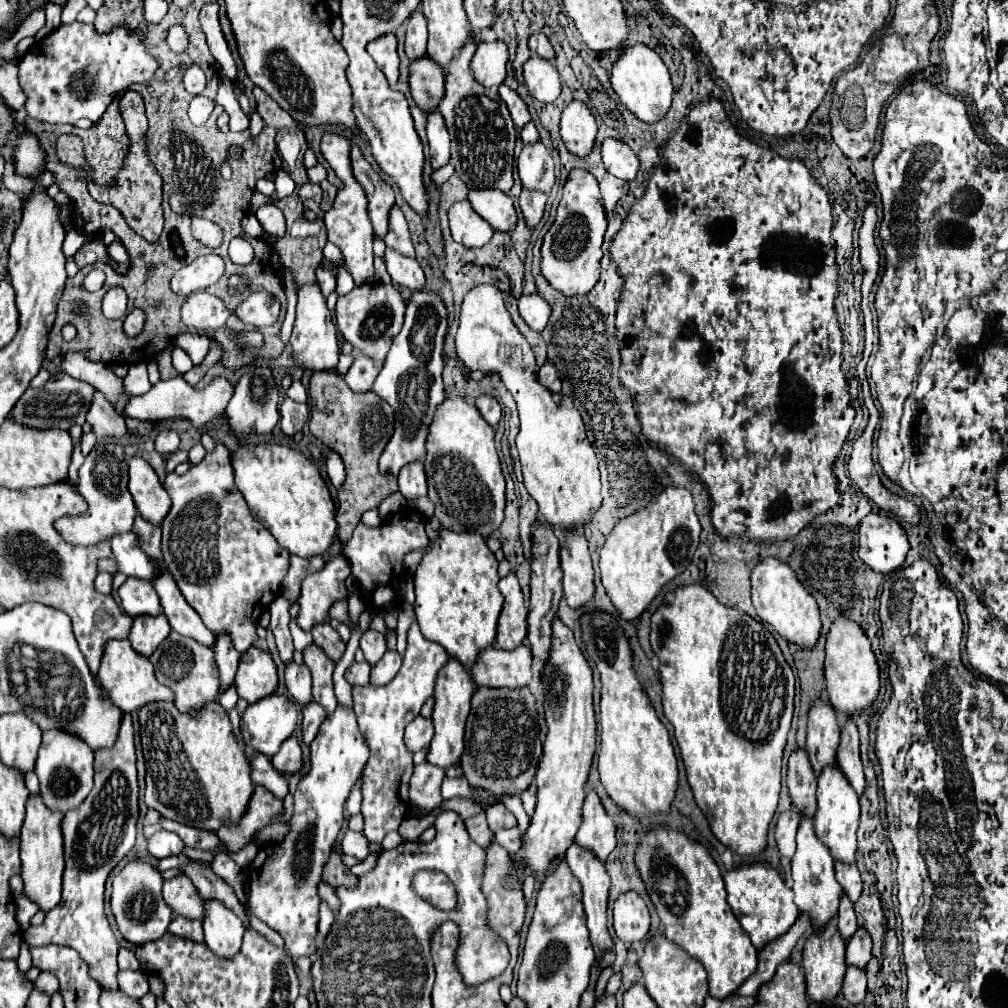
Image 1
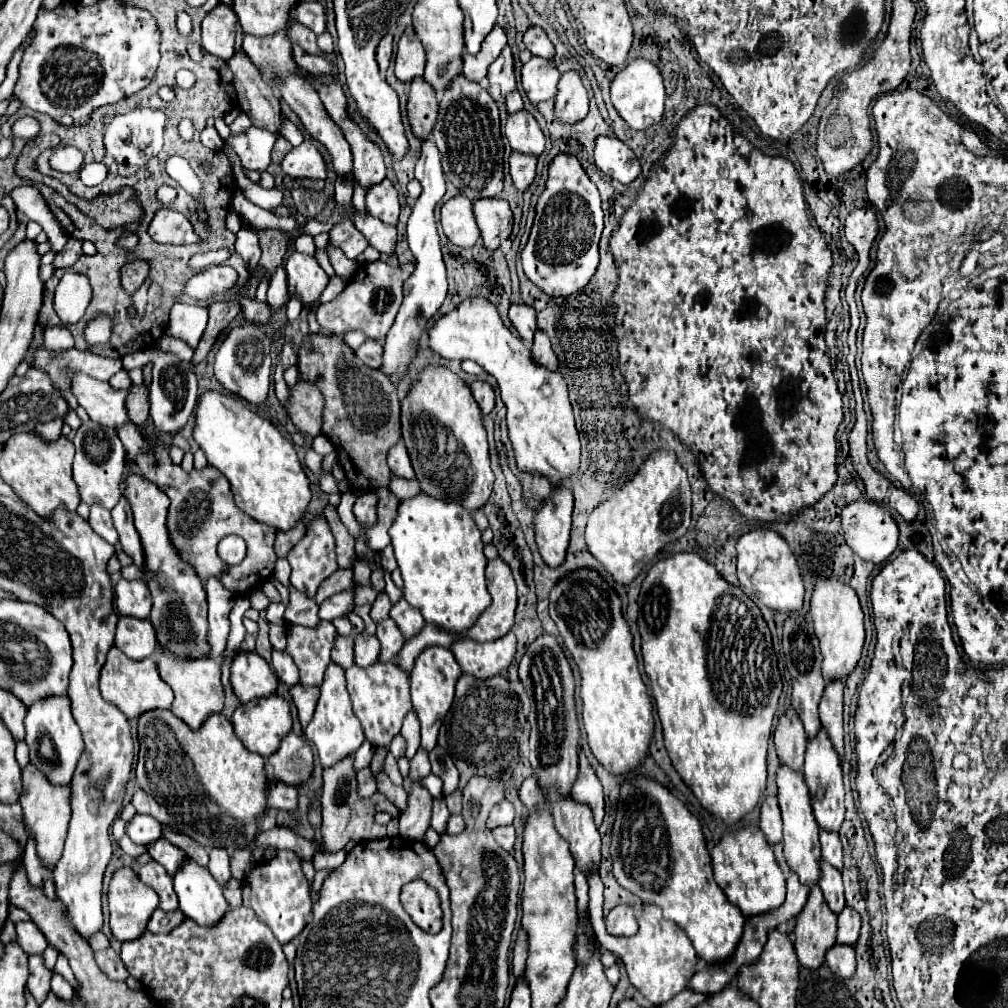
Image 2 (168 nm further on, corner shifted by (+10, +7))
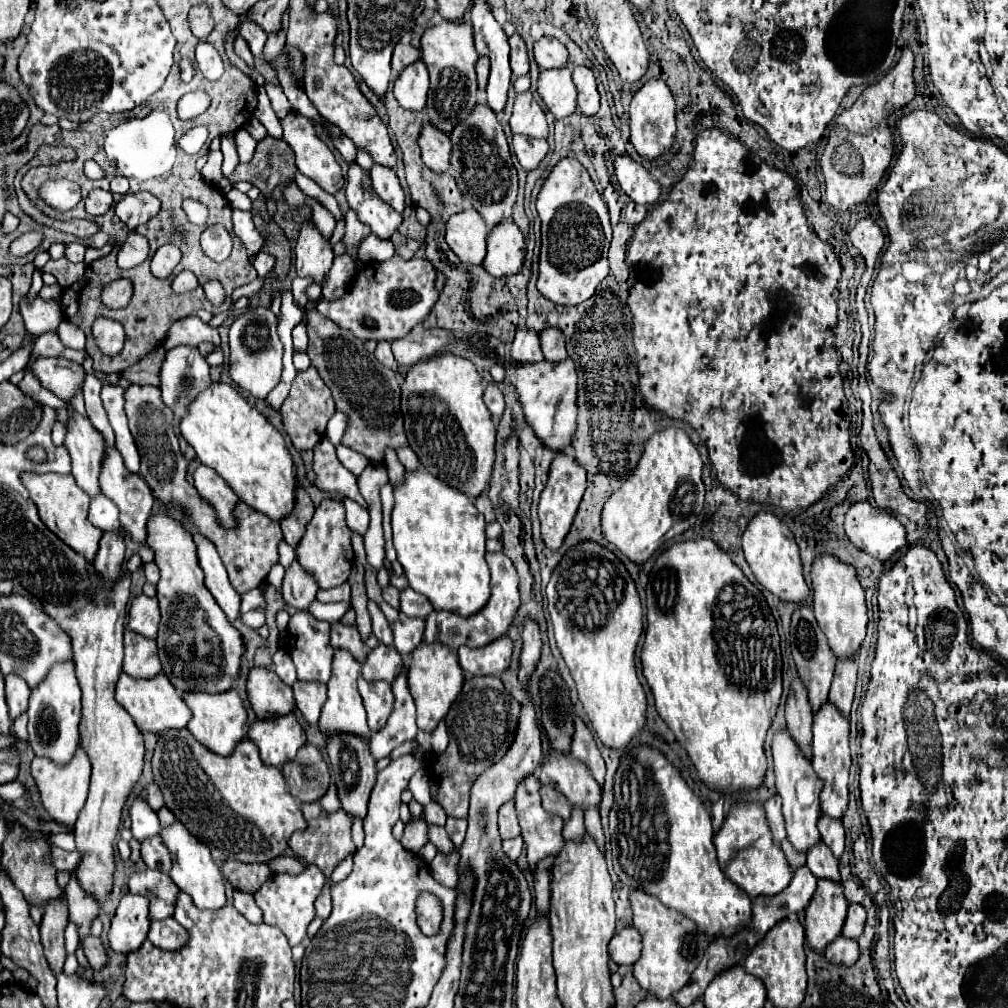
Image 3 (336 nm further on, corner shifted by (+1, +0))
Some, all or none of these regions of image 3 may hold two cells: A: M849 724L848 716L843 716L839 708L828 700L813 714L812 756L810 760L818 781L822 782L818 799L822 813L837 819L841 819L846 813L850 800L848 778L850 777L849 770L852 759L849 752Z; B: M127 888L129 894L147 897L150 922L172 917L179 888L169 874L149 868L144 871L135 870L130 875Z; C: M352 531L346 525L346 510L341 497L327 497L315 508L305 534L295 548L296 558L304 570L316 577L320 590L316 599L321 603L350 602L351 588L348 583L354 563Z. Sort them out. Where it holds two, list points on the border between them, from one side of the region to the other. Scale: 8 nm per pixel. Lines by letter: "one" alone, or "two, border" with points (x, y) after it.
A: one
B: one
C: two, border (347, 582), (342, 582), (331, 588), (320, 589)

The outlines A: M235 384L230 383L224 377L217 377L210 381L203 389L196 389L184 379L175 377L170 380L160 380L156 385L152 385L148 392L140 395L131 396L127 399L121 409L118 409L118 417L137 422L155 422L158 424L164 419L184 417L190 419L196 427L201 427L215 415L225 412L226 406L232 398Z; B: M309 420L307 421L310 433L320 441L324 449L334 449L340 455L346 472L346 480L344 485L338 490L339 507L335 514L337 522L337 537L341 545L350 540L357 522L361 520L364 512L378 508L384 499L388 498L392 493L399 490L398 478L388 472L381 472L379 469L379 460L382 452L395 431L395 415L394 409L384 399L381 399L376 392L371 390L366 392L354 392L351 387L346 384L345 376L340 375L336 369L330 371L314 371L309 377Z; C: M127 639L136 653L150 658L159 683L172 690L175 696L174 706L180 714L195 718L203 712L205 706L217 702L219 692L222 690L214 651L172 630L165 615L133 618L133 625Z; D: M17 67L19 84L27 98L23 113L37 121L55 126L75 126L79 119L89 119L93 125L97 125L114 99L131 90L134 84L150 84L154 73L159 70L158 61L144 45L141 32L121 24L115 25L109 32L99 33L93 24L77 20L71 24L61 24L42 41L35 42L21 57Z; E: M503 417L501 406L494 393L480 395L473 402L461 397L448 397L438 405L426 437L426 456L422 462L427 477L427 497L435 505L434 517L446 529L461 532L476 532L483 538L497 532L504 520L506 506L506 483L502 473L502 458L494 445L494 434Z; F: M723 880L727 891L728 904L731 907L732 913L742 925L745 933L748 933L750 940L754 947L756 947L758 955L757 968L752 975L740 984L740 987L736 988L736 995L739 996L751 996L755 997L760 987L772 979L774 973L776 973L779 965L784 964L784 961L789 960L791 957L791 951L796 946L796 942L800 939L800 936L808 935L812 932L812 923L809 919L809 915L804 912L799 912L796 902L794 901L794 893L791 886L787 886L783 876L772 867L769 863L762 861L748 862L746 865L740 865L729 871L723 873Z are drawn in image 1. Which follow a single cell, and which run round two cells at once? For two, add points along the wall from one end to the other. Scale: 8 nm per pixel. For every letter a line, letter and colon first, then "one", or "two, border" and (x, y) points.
A: one
B: one
C: two, border (173, 630), (160, 644), (148, 657)
D: one
E: two, border (473, 402), (481, 417), (494, 430)
F: two, border (799, 912), (787, 931), (766, 942), (757, 950)

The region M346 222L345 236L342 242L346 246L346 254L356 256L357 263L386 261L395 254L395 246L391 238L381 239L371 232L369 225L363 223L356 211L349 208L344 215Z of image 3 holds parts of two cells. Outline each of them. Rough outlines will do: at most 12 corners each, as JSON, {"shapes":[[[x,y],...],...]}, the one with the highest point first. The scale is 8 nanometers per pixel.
{"shapes":[[[356,211],[344,215],[346,254],[356,256],[358,245],[372,234]],[[374,234],[358,245],[357,263],[386,261],[395,254],[391,238]]]}

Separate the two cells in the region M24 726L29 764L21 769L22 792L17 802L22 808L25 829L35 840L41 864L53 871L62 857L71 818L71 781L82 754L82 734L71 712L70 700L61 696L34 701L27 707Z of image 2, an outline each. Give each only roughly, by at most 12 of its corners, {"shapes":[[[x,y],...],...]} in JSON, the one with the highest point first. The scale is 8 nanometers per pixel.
{"shapes":[[[67,697],[27,707],[29,763],[71,785],[82,734]],[[21,769],[25,829],[53,871],[71,818],[71,785]]]}

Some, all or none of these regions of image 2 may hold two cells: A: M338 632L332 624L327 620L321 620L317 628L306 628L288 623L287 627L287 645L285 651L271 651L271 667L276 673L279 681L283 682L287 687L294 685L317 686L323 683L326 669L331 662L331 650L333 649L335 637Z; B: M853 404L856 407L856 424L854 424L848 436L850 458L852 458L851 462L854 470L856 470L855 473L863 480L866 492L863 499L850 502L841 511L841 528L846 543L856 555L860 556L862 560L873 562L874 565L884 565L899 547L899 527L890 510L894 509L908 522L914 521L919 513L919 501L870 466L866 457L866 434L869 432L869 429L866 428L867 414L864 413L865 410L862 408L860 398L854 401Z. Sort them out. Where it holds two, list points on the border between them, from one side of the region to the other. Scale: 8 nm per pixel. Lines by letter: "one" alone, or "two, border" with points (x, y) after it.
A: two, border (285, 650), (297, 667), (299, 684)
B: two, border (864, 498), (866, 497), (873, 502), (884, 504), (890, 509)

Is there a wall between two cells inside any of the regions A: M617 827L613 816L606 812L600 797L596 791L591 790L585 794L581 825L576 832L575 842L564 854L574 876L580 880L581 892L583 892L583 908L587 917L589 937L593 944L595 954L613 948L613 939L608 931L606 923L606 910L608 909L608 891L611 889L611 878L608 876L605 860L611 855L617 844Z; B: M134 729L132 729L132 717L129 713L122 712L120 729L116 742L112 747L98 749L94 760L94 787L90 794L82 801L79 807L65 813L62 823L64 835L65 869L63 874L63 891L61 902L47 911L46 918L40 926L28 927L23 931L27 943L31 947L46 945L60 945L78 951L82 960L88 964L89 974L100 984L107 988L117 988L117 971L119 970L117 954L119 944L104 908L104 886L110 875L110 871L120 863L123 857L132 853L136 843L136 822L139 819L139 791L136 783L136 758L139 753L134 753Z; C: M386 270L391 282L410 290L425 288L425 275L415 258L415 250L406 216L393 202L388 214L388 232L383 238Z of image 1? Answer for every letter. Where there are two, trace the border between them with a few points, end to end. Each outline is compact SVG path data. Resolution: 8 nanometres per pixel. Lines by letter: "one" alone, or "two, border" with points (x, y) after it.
A: two, border (574, 842), (588, 848), (604, 861)
B: one
C: two, border (387, 246), (392, 247), (401, 254), (414, 258)

